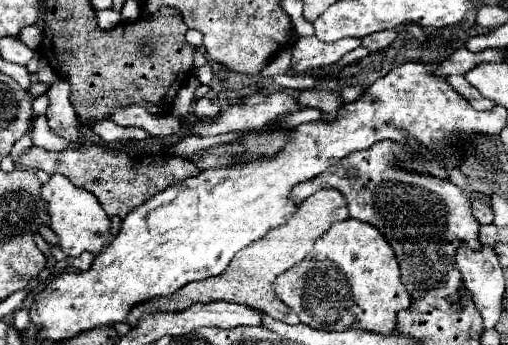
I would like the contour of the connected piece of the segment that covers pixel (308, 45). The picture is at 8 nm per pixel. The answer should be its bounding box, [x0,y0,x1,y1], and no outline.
[291,36,361,74]

